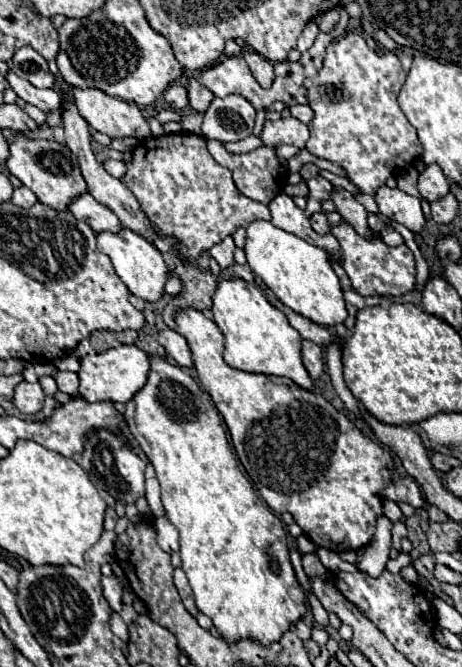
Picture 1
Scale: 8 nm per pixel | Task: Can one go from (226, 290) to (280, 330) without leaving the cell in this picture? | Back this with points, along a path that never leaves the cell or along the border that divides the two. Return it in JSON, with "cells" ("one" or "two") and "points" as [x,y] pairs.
{"cells":"one","points":[[242,312]]}

